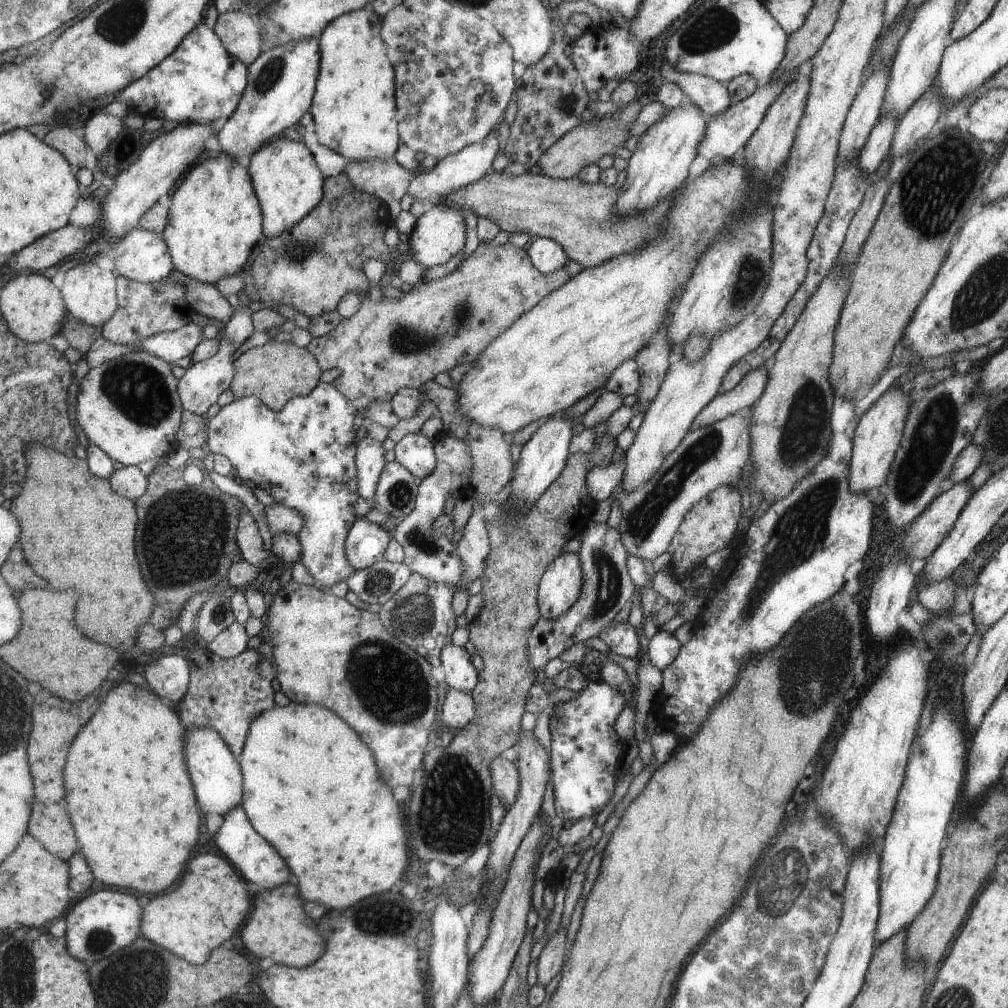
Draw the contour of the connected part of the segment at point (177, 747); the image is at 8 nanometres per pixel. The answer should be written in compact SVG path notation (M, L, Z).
M125 681L110 690L97 714L74 740L66 764L67 788L71 788L71 800L67 802L71 804L71 816L75 816L83 854L103 886L150 895L163 892L179 878L197 842L201 820L201 809L184 759L185 729L176 710L165 701L150 689Z

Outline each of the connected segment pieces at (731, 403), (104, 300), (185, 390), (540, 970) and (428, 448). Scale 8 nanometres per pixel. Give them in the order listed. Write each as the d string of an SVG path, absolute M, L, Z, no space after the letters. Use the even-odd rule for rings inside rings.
M757 366L755 370L747 372L739 383L725 394L719 394L710 401L695 416L690 429L695 430L699 426L714 424L731 414L735 414L744 408L754 406L767 382L768 367Z
M83 260L69 269L60 289L68 312L89 326L104 327L118 310L117 274L99 268L92 260Z
M219 335L219 350L212 358L191 363L178 380L182 411L202 416L234 379L233 346Z
M559 925L556 932L548 938L537 958L537 980L540 985L546 984L562 968L563 954L565 954L566 930Z
M409 433L395 443L395 461L419 479L435 470L434 442L420 433Z

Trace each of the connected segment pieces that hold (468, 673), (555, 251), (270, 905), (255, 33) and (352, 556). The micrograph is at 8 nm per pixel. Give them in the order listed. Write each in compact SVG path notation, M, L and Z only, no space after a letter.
M446 644L441 650L441 666L444 670L444 681L451 689L470 693L478 682L477 670L473 668L471 658L463 647Z
M535 237L526 252L534 268L544 274L553 272L555 268L559 269L568 262L566 252L559 247L557 242L549 238Z
M283 883L256 893L250 918L240 927L243 946L257 958L271 958L274 963L303 968L313 964L323 952L323 936L315 928L305 926L305 912L297 898L297 888Z
M244 11L218 14L213 32L226 52L237 57L246 66L254 63L264 50L258 18Z
M361 517L351 526L344 542L348 563L353 570L371 566L382 559L388 542L389 536L383 528Z

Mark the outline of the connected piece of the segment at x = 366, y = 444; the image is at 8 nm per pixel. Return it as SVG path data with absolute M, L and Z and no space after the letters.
M371 436L359 440L358 452L355 454L357 465L359 498L366 500L372 509L380 509L375 502L375 488L383 466L385 466L384 450L380 442Z

